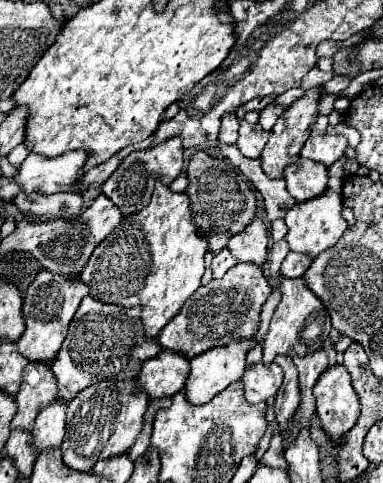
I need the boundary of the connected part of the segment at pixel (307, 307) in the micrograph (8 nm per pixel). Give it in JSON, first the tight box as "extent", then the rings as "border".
{"extent":[263,279,331,363],"border":[[[281,279],[281,301],[273,313],[269,333],[263,343],[263,363],[273,363],[275,355],[305,355],[317,347],[323,347],[331,331],[331,317],[321,303],[321,299],[311,293],[305,285],[305,281],[299,279]]]}

